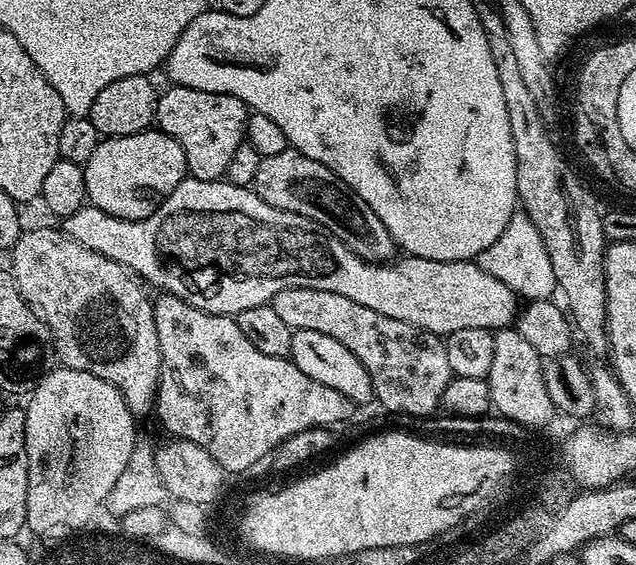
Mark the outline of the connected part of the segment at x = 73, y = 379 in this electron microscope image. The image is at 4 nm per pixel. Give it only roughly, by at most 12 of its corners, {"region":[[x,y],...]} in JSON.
{"region":[[55,367],[25,405],[27,517],[90,520],[139,438],[121,391]]}

